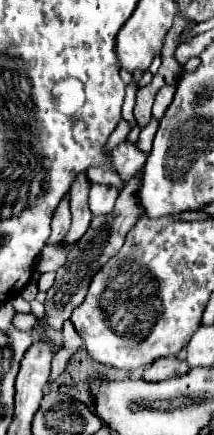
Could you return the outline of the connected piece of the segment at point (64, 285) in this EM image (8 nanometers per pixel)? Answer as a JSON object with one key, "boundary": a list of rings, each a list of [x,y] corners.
{"boundary":[[[137,171],[125,183],[125,187],[119,191],[119,197],[115,201],[113,211],[107,213],[107,215],[93,217],[87,233],[81,237],[81,241],[77,245],[73,245],[69,249],[69,255],[67,255],[65,265],[57,269],[57,275],[61,279],[59,277],[55,279],[55,285],[47,291],[47,299],[45,299],[47,325],[51,329],[61,329],[63,323],[71,317],[71,311],[77,305],[81,305],[81,301],[85,299],[85,291],[89,287],[89,281],[91,281],[93,273],[97,273],[97,269],[101,269],[101,265],[105,265],[105,261],[109,261],[113,255],[119,253],[119,249],[123,247],[123,241],[125,241],[127,231],[143,215],[143,209],[141,209],[141,203],[139,203],[139,187],[141,187],[141,171]]]}

